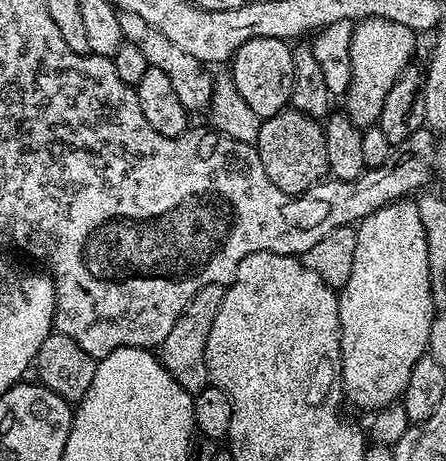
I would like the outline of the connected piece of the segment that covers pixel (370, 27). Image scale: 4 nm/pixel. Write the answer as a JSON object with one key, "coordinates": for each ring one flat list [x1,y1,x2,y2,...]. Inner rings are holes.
{"coordinates":[[381,16,362,19,354,27,351,38,351,82,343,97,344,115,364,130,376,125,381,119,383,102,391,94,391,86,410,67,413,51,417,48,418,33,407,26,384,20]]}

